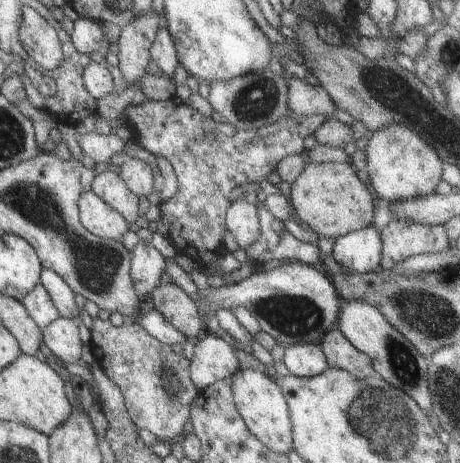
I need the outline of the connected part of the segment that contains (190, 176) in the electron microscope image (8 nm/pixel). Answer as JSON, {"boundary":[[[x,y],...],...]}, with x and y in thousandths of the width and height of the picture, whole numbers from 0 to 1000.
{"boundary":[[[365,214],[359,218],[320,216],[311,225],[278,227],[272,233],[272,268],[285,285],[285,298],[326,326],[337,339],[352,337],[370,350],[385,384],[385,406],[374,425],[346,438],[346,458],[354,464],[352,482],[363,492],[365,521],[387,544],[413,553],[433,575],[454,577],[467,585],[467,564],[487,549],[480,523],[480,505],[489,492],[485,486],[491,451],[500,445],[496,415],[522,397],[535,393],[561,393],[576,384],[578,376],[598,367],[598,359],[626,335],[661,333],[663,320],[657,302],[670,289],[696,272],[709,257],[704,248],[674,248],[659,253],[639,248],[626,255],[609,253],[596,268],[557,281],[530,281],[504,272],[500,266],[474,266],[435,246],[426,235],[404,229],[393,220]]]}

